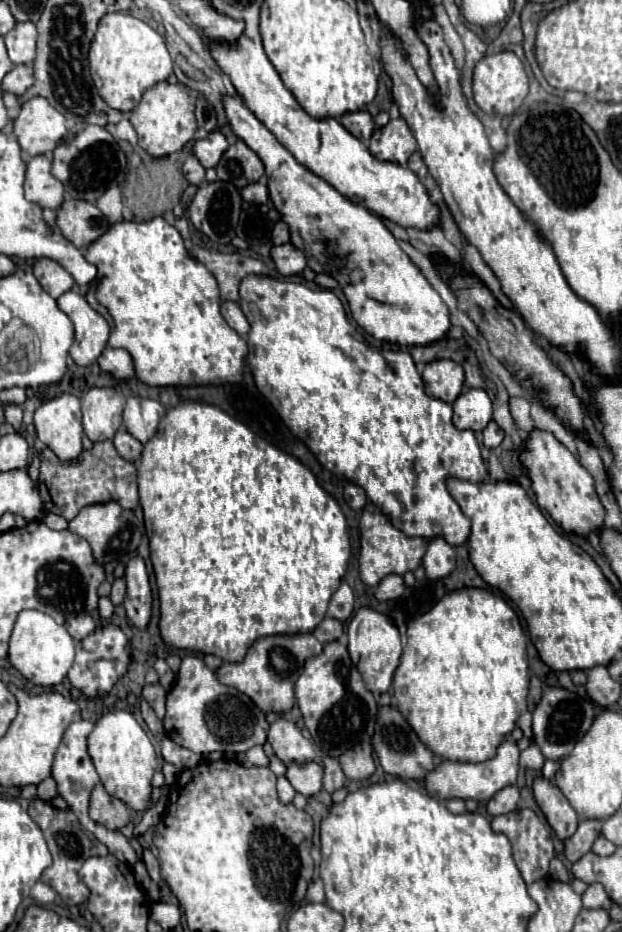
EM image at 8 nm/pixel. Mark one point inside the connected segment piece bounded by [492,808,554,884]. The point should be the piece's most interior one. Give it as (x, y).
(532, 849)

